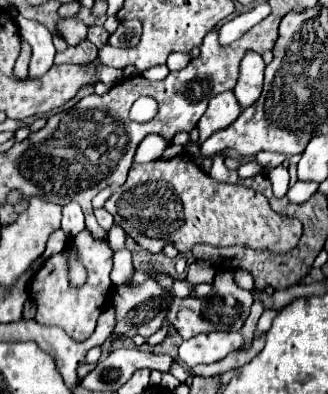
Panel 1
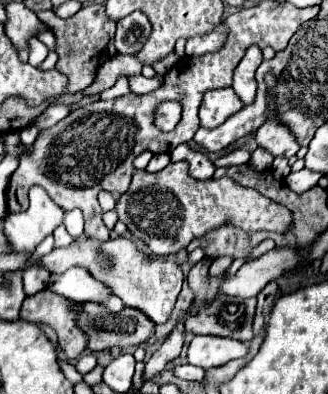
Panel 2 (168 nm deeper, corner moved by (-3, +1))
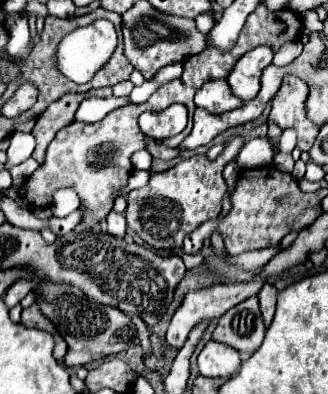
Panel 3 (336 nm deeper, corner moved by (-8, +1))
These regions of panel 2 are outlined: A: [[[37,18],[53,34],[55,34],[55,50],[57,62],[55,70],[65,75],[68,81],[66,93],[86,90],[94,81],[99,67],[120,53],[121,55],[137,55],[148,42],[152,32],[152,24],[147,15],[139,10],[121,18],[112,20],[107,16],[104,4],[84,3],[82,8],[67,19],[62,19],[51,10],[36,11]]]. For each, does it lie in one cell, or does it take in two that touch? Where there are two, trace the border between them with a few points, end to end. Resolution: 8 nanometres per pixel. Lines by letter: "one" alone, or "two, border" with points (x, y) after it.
A: two, border (116, 21), (113, 42), (118, 52)

